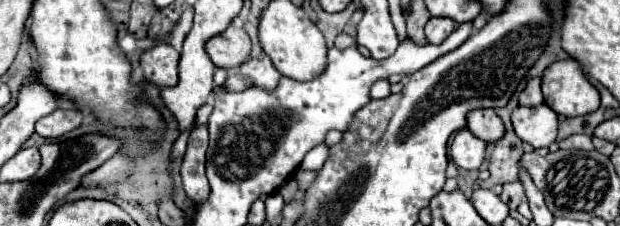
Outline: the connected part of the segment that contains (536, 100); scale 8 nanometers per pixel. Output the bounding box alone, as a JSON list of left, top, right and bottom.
[520,78,544,106]

